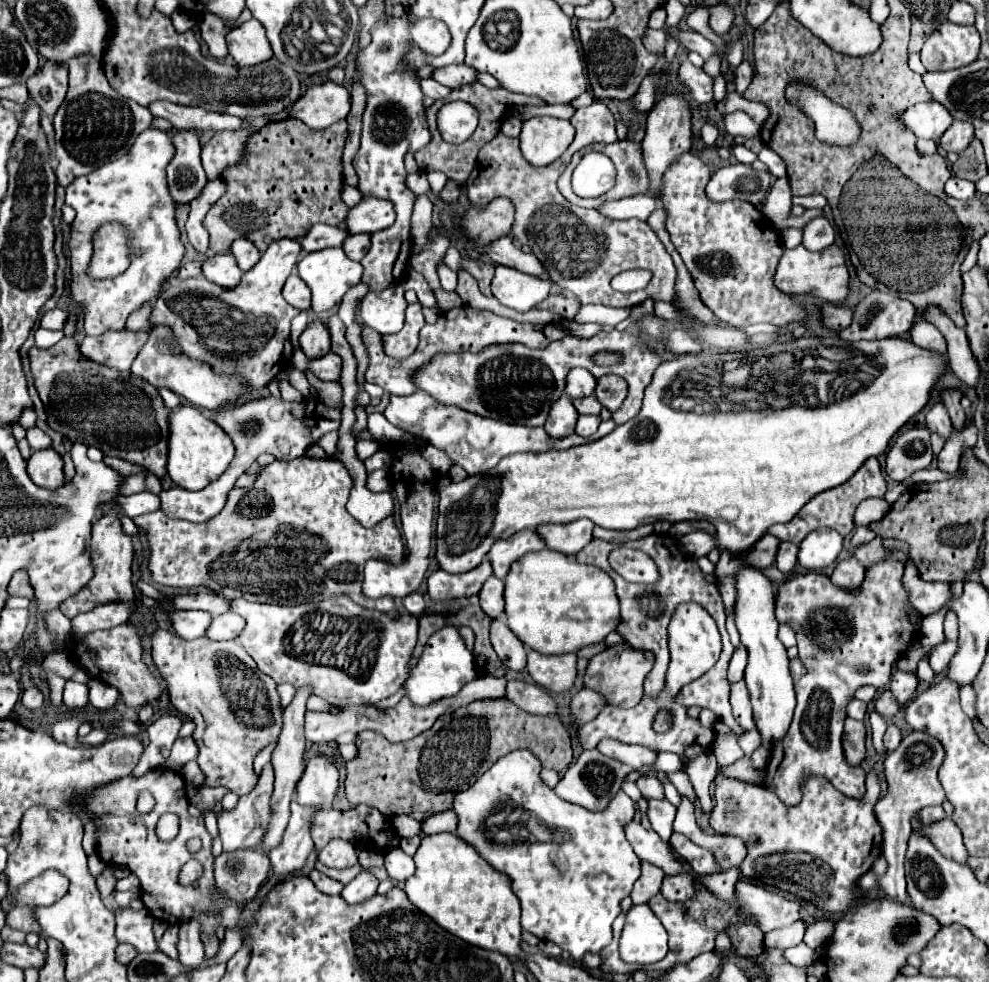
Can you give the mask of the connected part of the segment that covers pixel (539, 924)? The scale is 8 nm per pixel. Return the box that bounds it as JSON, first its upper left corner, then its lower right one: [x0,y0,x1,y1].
[453,749,641,963]

